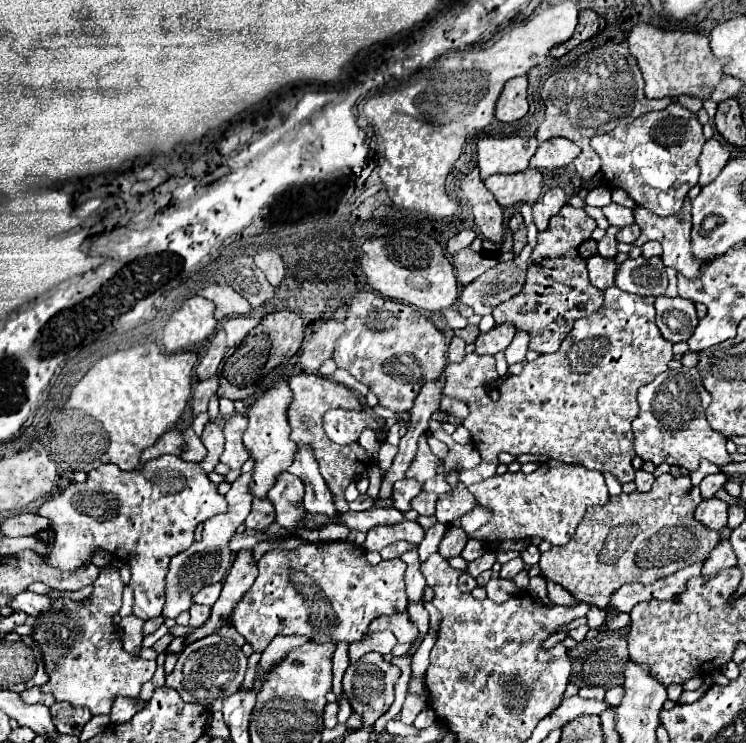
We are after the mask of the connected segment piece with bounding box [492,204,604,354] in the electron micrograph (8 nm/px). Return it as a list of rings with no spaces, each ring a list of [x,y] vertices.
[[[564,204],[564,208],[552,216],[548,228],[538,232],[538,246],[530,256],[524,288],[492,312],[496,324],[514,324],[516,330],[528,332],[530,350],[538,354],[556,352],[578,318],[590,316],[602,308],[602,290],[590,284],[586,260],[578,254],[578,246],[590,238],[594,228],[596,222],[582,208]]]

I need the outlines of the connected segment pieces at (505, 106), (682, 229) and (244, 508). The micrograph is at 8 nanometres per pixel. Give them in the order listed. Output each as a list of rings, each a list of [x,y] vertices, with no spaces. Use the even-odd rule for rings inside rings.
[[[526,76],[512,78],[506,82],[498,104],[496,104],[496,118],[502,122],[514,122],[526,116],[528,100],[526,100]]]
[[[690,198],[684,200],[684,206],[678,214],[674,216],[668,216],[668,218],[660,218],[656,214],[652,214],[650,210],[646,208],[636,208],[634,212],[634,218],[636,218],[636,224],[640,226],[642,234],[638,236],[638,240],[634,242],[636,246],[642,246],[644,242],[648,240],[656,240],[662,244],[664,248],[664,264],[682,272],[686,278],[696,278],[700,274],[700,266],[702,266],[702,260],[694,260],[692,258],[692,252],[690,252],[690,230],[692,230],[692,210],[690,210]]]
[[[242,474],[236,482],[232,482],[232,488],[226,494],[228,512],[206,520],[204,530],[202,530],[202,540],[194,542],[188,550],[176,554],[170,560],[170,568],[168,568],[168,576],[166,576],[166,604],[164,604],[162,618],[176,618],[180,612],[190,610],[192,598],[200,588],[214,584],[214,582],[222,582],[222,578],[226,578],[226,574],[230,572],[232,552],[230,552],[228,544],[230,544],[232,536],[236,534],[238,526],[242,526],[246,516],[250,514],[250,504],[252,504],[252,496],[248,492],[250,478],[252,478],[252,474]]]

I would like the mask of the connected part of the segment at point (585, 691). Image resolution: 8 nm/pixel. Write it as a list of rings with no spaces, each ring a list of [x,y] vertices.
[[[584,686],[580,690],[580,696],[582,698],[592,698],[592,700],[604,700],[606,688],[602,688],[602,686]]]

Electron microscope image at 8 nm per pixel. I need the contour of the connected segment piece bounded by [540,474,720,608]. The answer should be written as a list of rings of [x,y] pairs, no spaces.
[[[662,474],[660,478],[656,478],[652,490],[646,494],[634,492],[612,496],[608,504],[588,508],[584,520],[580,522],[574,538],[568,544],[552,546],[548,552],[542,554],[542,574],[546,576],[546,580],[552,580],[566,588],[574,598],[584,600],[596,608],[606,608],[608,600],[612,600],[612,592],[616,592],[620,586],[632,582],[650,584],[652,580],[668,576],[684,566],[706,560],[710,556],[712,548],[720,542],[720,534],[704,528],[692,518],[692,512],[700,502],[700,490],[690,482],[690,476],[672,478],[670,474]]]

